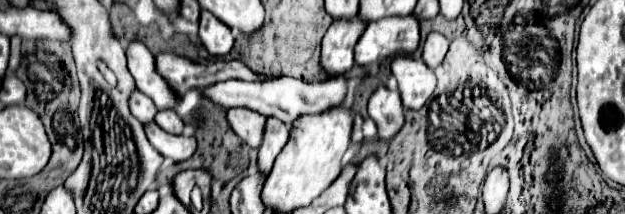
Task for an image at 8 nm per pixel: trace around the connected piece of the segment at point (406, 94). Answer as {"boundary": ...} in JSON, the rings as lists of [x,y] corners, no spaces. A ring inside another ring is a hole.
{"boundary":[[[403,55],[393,59],[391,71],[399,83],[401,101],[407,109],[421,109],[431,99],[435,91],[435,73],[423,61]]]}

